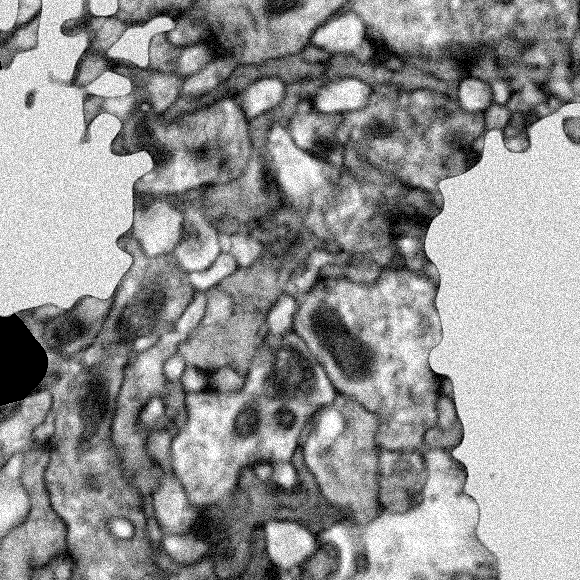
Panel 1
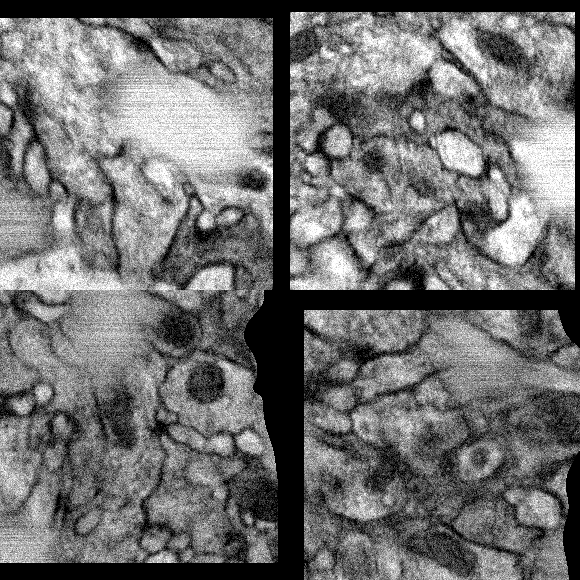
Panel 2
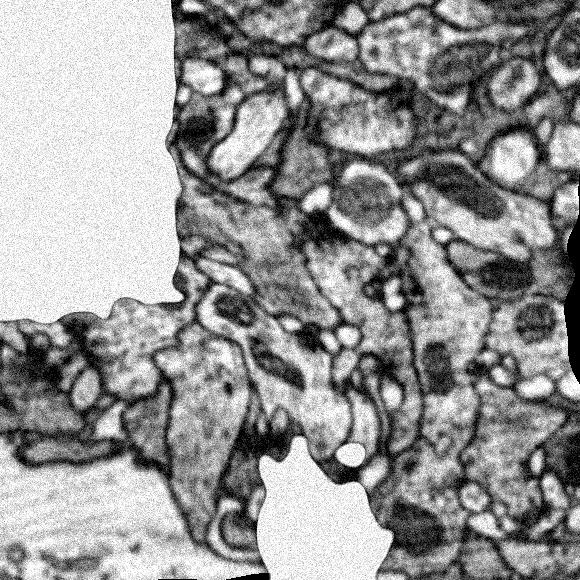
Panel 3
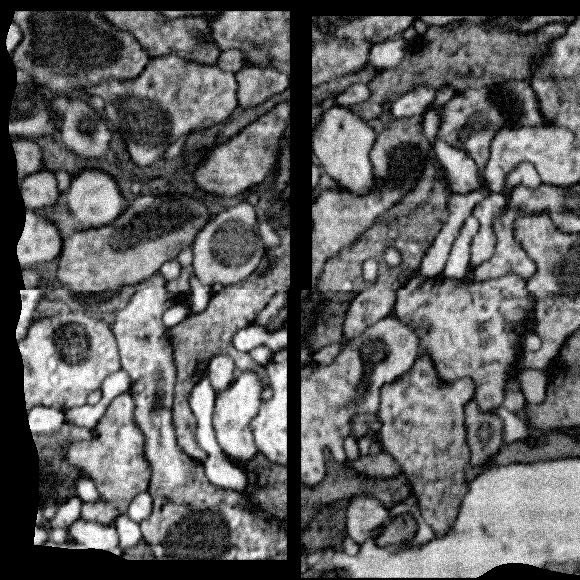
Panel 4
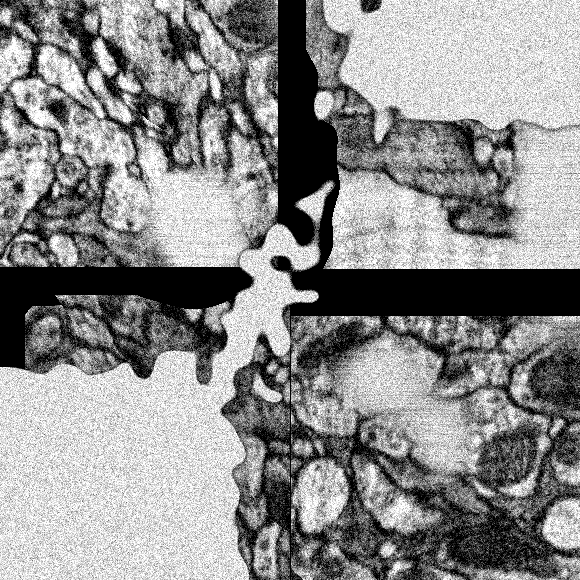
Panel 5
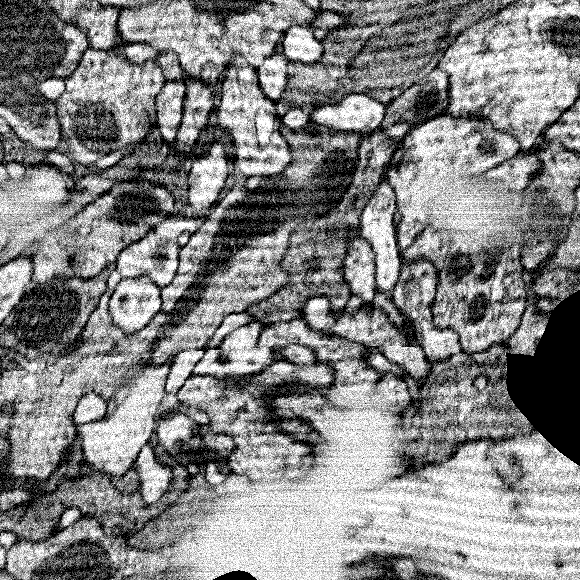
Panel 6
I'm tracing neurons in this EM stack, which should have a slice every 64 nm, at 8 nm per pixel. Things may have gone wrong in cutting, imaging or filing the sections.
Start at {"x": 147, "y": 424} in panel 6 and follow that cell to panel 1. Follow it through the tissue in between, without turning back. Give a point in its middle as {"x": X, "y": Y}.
{"x": 175, "y": 516}

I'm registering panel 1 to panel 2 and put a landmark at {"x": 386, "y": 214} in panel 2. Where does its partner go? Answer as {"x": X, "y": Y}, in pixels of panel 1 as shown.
{"x": 427, "y": 160}

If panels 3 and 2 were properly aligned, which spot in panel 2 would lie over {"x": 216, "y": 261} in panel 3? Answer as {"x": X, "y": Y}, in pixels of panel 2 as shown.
{"x": 195, "y": 80}

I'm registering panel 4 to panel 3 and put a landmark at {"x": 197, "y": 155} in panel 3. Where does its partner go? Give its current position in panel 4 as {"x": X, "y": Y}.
{"x": 396, "y": 183}

